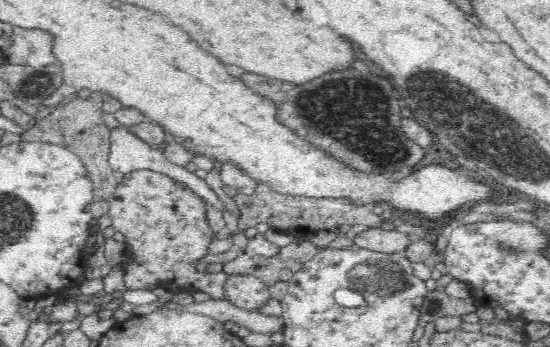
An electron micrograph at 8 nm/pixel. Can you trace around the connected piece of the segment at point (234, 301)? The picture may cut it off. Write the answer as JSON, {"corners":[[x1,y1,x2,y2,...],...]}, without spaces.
{"corners":[[226,272,222,296,230,306,251,313,260,313,271,300,271,286,252,273]]}

